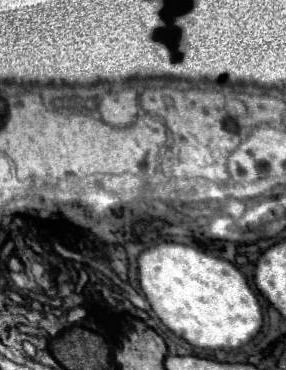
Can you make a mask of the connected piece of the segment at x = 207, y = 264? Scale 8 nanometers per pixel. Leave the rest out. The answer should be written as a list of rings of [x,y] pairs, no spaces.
[[[164,242],[138,258],[140,288],[154,314],[176,336],[204,350],[234,350],[248,344],[262,328],[262,308],[239,268],[212,252]]]

